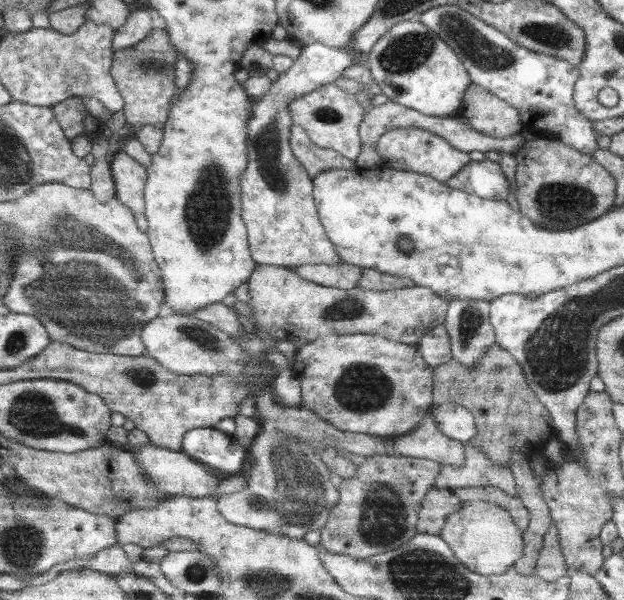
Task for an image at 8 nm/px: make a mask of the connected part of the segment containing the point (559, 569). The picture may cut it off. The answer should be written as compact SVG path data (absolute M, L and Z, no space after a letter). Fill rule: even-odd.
M552 522L543 535L543 547L539 552L535 568L536 576L547 582L555 582L570 572L570 568L567 567L565 558L561 554L557 534L557 527Z

